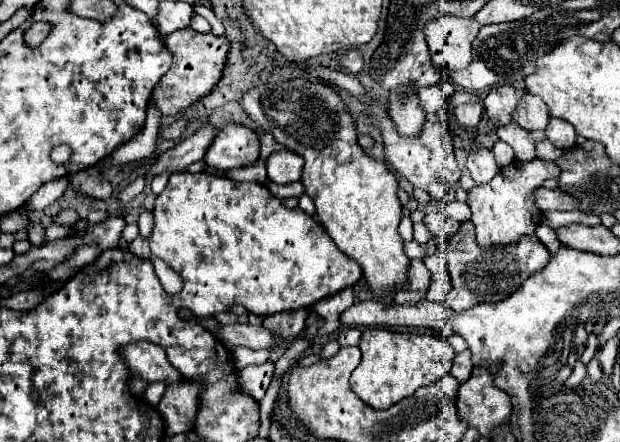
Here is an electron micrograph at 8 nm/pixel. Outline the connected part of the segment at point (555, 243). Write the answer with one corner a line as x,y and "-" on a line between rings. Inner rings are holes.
538,224
538,228
536,228
536,236
538,236
538,240
548,248
550,254
556,254
556,252
564,246
564,244
558,240
556,232
554,232
552,228
548,228
546,224

